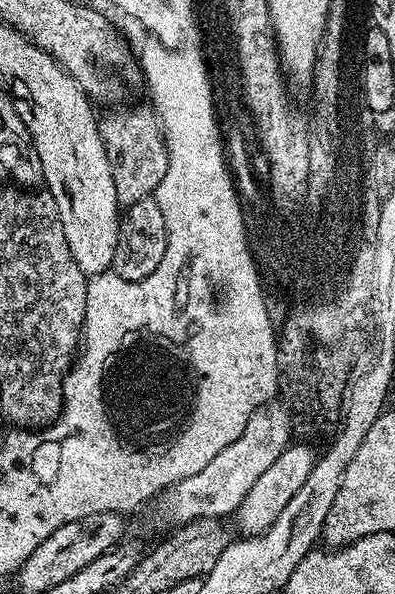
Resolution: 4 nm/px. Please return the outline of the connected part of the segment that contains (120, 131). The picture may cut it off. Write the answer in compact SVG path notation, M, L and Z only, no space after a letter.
M128 104L123 108L112 108L108 115L99 119L102 144L110 160L110 172L114 176L114 192L121 207L138 204L138 200L155 195L162 176L166 176L168 146L164 143L164 131L151 105Z

